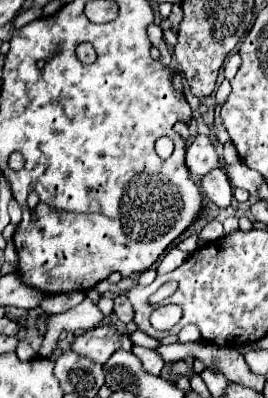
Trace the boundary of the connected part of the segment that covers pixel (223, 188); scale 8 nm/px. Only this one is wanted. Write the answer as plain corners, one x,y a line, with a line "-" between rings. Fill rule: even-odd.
223,170
209,172
203,178
201,188
207,194
207,198
213,200
217,206
227,208
231,204
231,184
229,184
229,178
227,178
227,174

